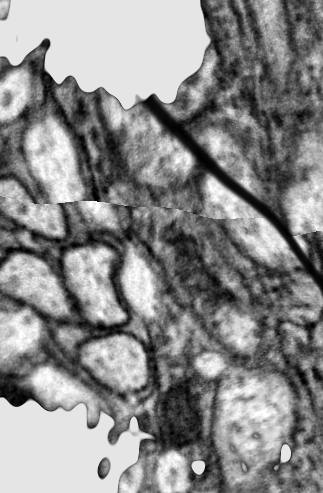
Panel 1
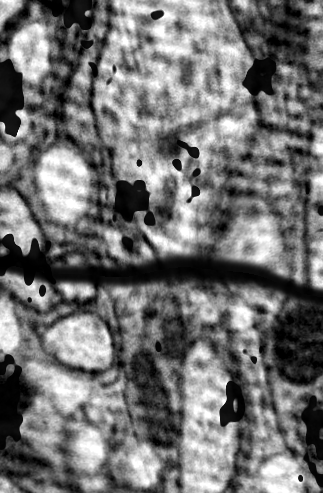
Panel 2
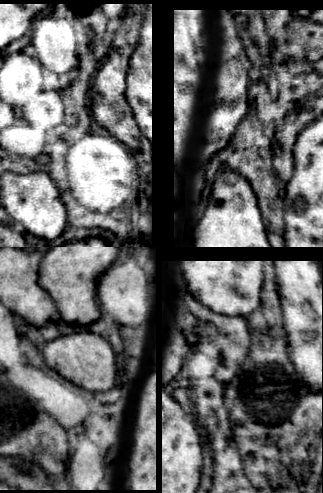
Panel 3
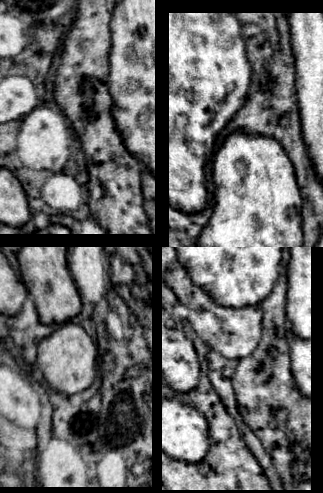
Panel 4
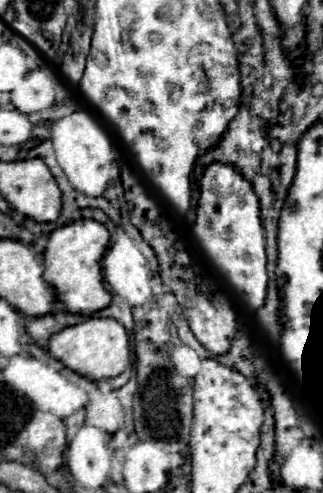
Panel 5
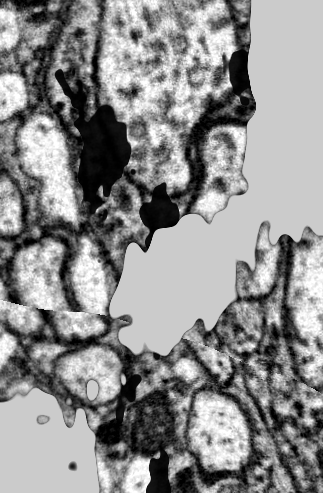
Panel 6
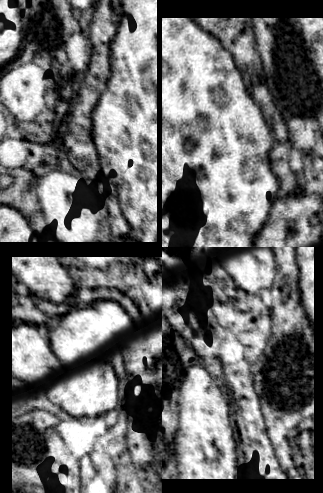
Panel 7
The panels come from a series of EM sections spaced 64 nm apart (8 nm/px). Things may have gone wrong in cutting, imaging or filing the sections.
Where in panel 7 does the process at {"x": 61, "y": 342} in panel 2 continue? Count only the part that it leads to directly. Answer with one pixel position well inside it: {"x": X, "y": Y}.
{"x": 87, "y": 389}

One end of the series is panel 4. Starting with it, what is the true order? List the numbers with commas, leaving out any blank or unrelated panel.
4, 6, 1, 5, 3, 2, 7

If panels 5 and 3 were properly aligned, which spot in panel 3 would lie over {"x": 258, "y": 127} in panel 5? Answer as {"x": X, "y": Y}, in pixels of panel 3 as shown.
{"x": 263, "y": 125}

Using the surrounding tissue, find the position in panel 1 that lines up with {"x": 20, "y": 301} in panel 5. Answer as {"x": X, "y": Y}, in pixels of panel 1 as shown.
{"x": 45, "y": 306}

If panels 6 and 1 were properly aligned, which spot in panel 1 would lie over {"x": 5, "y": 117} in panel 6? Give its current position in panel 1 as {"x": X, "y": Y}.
{"x": 10, "y": 120}

